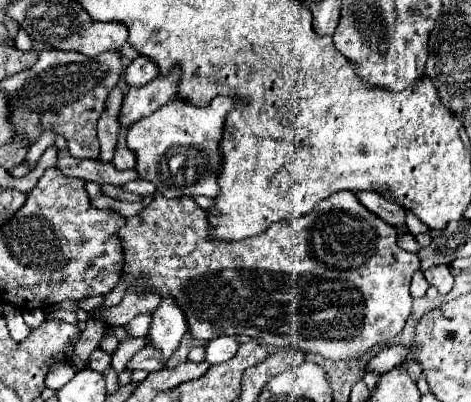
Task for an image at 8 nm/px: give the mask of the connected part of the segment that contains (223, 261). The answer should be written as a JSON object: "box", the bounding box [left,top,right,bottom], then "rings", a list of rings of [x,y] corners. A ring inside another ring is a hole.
{"box":[116,191,420,361],"rings":[[[350,191],[334,193],[332,197],[324,199],[322,205],[318,205],[312,213],[308,213],[300,219],[292,219],[292,221],[278,221],[268,231],[260,233],[258,237],[236,241],[232,245],[224,245],[222,241],[220,243],[208,241],[208,229],[210,229],[210,225],[206,219],[206,211],[200,209],[194,203],[194,199],[190,199],[190,197],[180,197],[180,199],[156,197],[138,215],[126,217],[124,227],[120,227],[116,233],[120,239],[120,245],[122,245],[122,253],[124,253],[124,273],[128,275],[128,289],[134,287],[138,293],[152,291],[152,293],[158,293],[160,297],[172,297],[184,311],[184,317],[188,321],[188,333],[194,339],[210,341],[220,335],[246,335],[246,337],[254,337],[256,341],[262,341],[266,345],[274,345],[274,347],[290,345],[290,347],[298,347],[306,353],[318,353],[326,359],[340,361],[340,357],[356,357],[356,353],[364,353],[364,349],[370,349],[376,343],[386,343],[388,339],[392,339],[394,335],[398,335],[404,329],[404,323],[410,315],[412,301],[414,301],[408,287],[410,287],[412,275],[420,269],[420,259],[418,259],[418,255],[412,255],[404,249],[400,249],[396,245],[396,229],[392,229],[392,225],[384,225],[384,221],[380,221],[380,217],[376,217],[374,213],[364,209],[364,205],[358,201],[358,197],[354,193],[350,193]],[[140,277],[144,277],[142,287],[136,283],[136,279],[140,279]]]}

